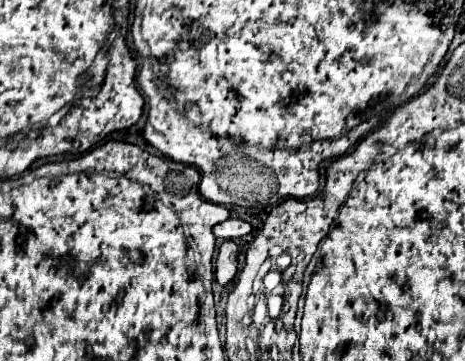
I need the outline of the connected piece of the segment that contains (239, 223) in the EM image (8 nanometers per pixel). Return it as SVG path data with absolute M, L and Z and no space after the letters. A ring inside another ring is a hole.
M230 217L230 219L226 219L224 223L214 225L212 231L214 231L214 235L216 235L218 239L236 239L236 237L248 235L248 233L252 231L252 227L250 227L250 223L246 223L246 221L242 221L242 219L232 219L232 217Z

